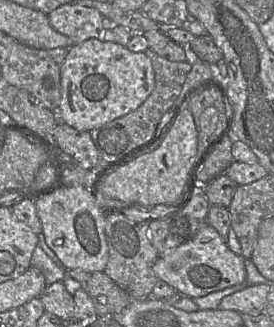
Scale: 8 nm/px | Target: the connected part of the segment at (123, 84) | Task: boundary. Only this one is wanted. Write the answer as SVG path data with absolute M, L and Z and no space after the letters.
M97 38L73 44L61 67L61 101L59 117L69 126L91 131L139 107L155 87L155 73L151 59L145 52L132 52L126 46Z

